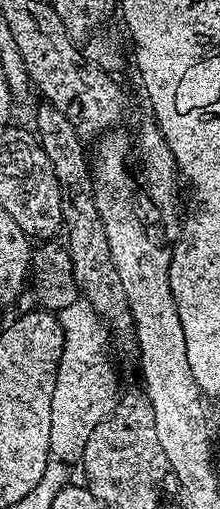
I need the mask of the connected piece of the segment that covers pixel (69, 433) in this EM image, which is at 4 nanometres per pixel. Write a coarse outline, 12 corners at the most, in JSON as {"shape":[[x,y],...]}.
{"shape":[[85,299],[65,342],[49,452],[77,463],[119,404],[110,330]]}

